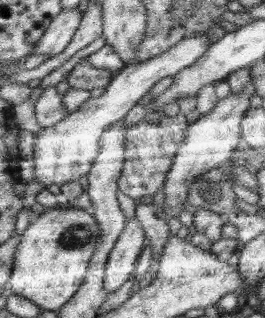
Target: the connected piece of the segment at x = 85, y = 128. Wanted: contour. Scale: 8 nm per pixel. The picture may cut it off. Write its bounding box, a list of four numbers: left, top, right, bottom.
[29,35,210,188]

